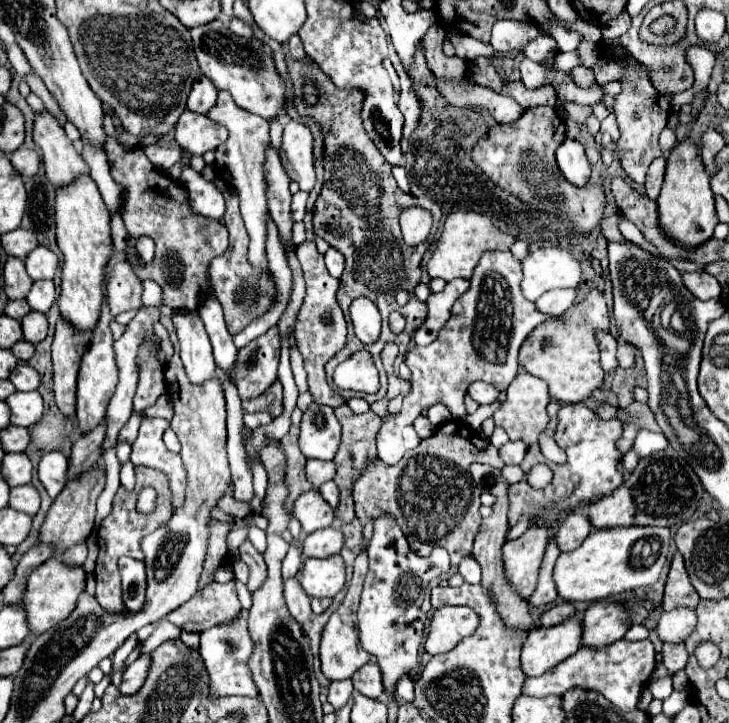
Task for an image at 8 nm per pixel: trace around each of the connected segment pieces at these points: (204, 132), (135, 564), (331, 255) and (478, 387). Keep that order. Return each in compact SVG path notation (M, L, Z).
M185 111L177 121L175 141L193 155L203 155L215 151L223 141L227 141L227 129L211 121L207 115Z
M123 557L119 559L121 577L123 577L123 601L127 609L141 611L145 603L145 591L147 591L147 577L145 577L145 563Z
M329 247L329 251L325 253L325 263L329 273L339 279L343 273L343 253L339 253L335 247Z
M475 381L475 383L471 383L471 387L467 389L467 393L469 393L479 405L493 403L493 401L499 397L499 391L497 391L491 383L485 383L485 381Z

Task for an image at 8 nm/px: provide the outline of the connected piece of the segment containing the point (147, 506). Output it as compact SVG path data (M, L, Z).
M143 489L141 491L141 495L139 495L136 503L137 511L143 514L150 513L155 509L157 495L155 495L155 491L153 489Z

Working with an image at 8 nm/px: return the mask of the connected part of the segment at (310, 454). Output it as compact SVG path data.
M313 405L303 413L299 447L307 459L331 461L341 445L341 425L327 405Z

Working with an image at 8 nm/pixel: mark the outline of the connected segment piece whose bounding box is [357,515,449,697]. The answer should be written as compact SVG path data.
M381 515L373 519L373 537L367 555L369 571L363 585L361 605L357 609L359 639L381 667L385 695L395 697L399 679L419 667L419 649L427 619L421 611L421 603L431 579L449 571L449 553L443 547L435 547L425 559L415 555L395 519L391 519L391 515Z

